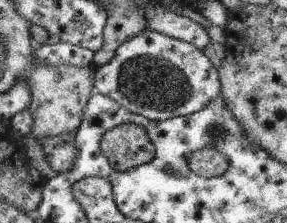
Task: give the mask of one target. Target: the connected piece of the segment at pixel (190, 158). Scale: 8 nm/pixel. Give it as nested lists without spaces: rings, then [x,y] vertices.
[[[213,146],[187,152],[183,156],[183,160],[185,160],[187,168],[203,180],[218,178],[221,174],[225,174],[225,170],[229,168],[229,160],[219,150],[215,150]]]

